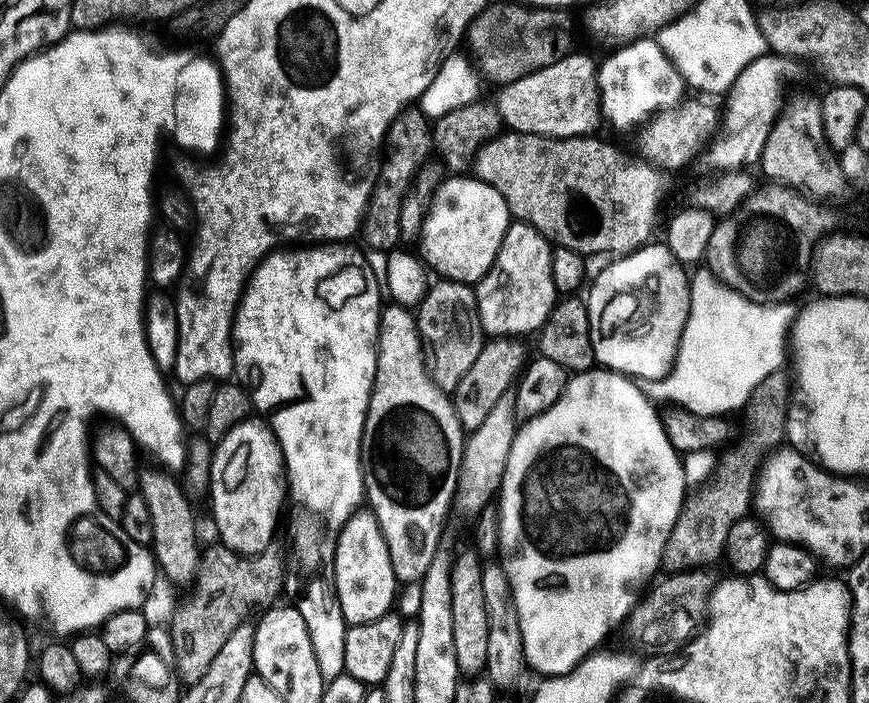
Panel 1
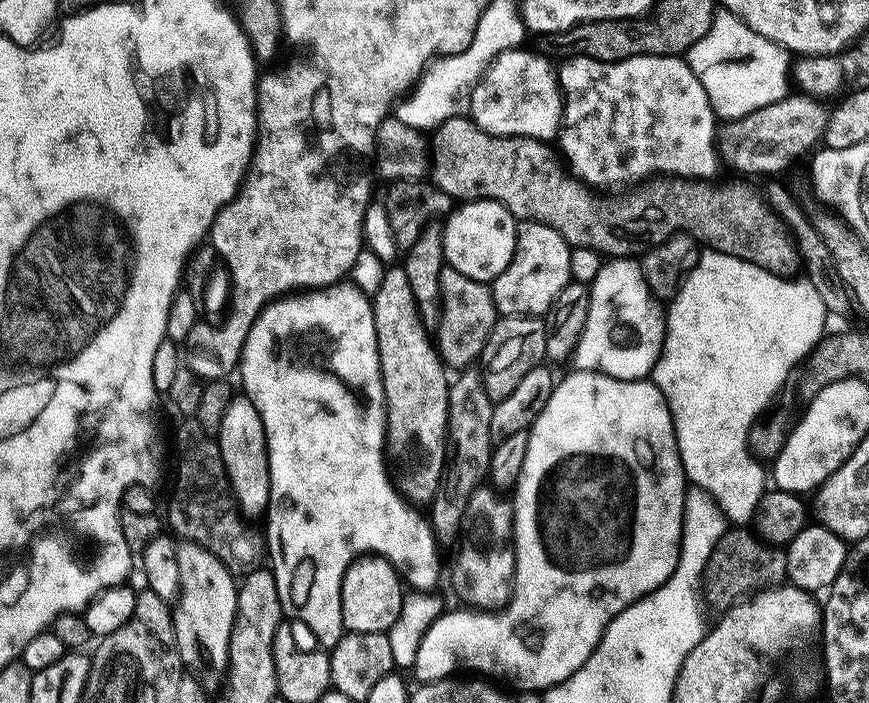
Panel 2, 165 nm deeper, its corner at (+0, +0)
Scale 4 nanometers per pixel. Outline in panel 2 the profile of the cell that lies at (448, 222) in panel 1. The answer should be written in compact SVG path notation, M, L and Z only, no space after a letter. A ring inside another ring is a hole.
M469 200L453 207L442 224L444 238L444 258L447 267L458 270L458 274L466 274L466 278L491 282L502 270L506 270L512 256L516 253L516 230L518 221L503 208L497 200Z

